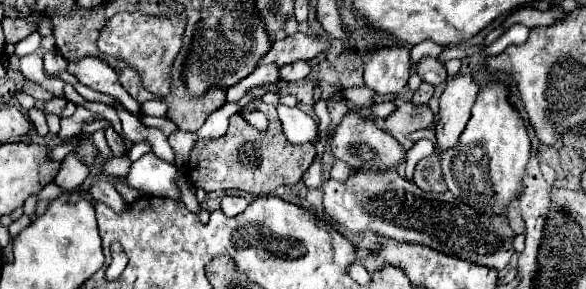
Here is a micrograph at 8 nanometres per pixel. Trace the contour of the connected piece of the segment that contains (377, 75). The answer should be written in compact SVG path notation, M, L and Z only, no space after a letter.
M390 47L364 55L364 83L378 95L400 93L410 77L410 47Z

